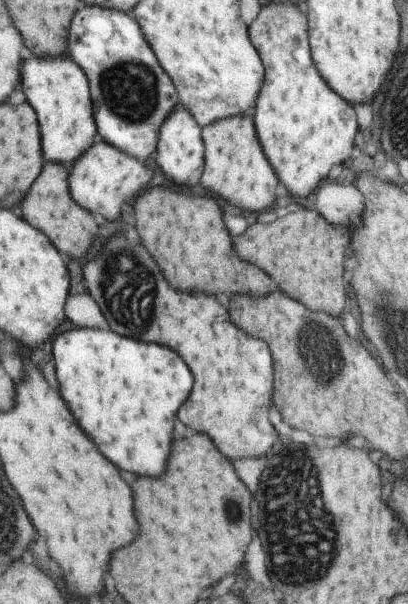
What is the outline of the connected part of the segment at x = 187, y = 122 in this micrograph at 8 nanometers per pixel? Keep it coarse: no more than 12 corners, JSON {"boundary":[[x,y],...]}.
{"boundary":[[181,104],[163,125],[156,162],[179,186],[203,170],[201,127]]}

